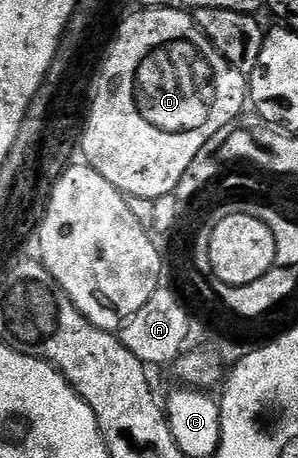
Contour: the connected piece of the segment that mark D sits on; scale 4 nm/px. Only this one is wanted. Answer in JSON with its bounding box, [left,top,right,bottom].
[140,37,216,133]

